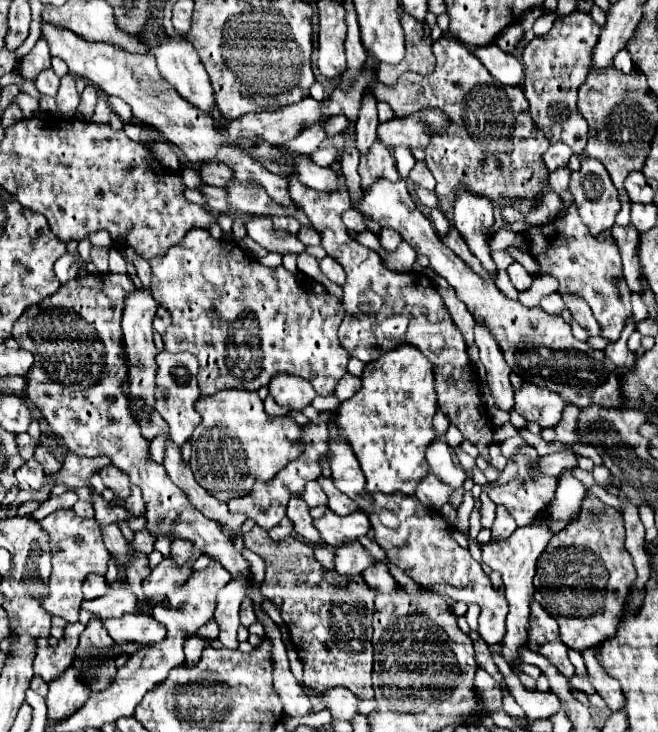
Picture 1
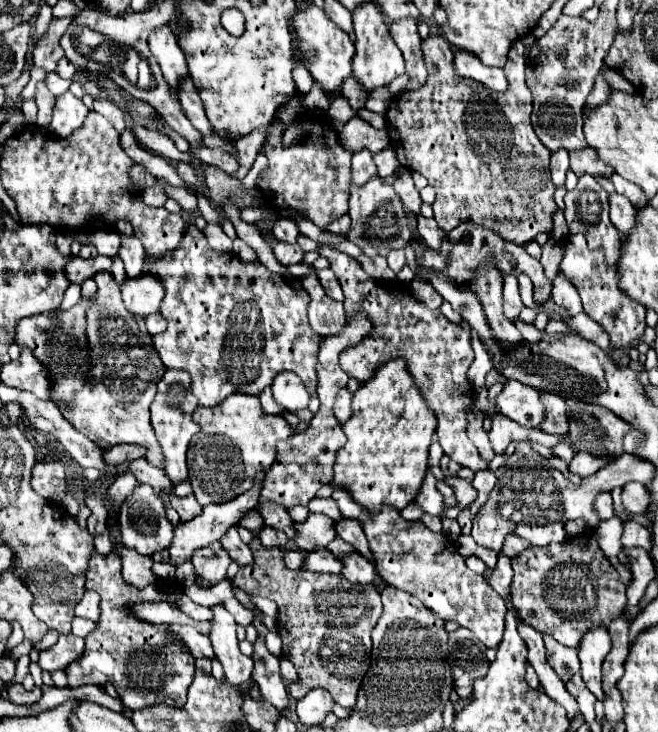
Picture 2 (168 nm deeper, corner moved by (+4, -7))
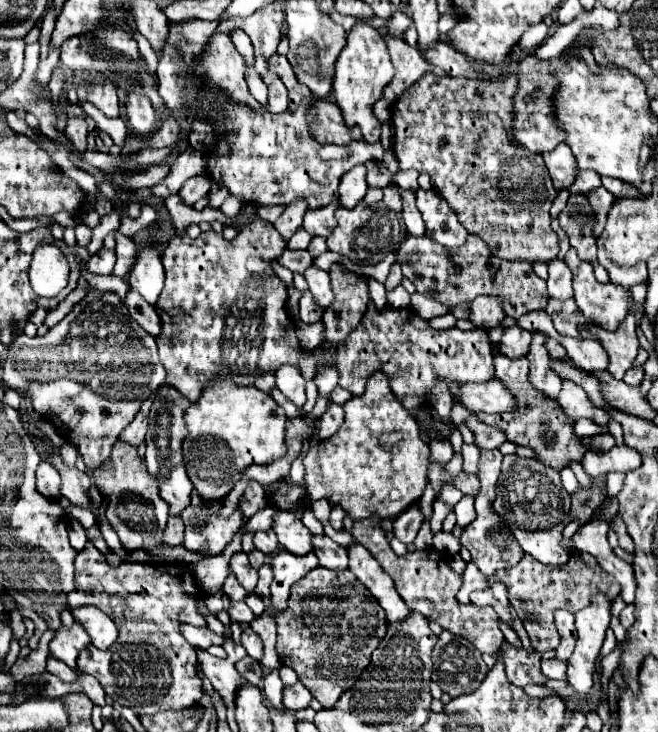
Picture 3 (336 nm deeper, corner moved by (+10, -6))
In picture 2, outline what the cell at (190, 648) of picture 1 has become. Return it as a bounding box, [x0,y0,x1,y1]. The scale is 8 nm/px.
[64,551,196,709]

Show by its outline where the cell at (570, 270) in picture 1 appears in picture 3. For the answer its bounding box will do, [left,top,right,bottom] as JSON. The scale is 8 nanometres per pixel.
[564,250,628,330]

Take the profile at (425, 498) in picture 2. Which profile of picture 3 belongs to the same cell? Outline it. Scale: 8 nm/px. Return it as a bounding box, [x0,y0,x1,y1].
[394,506,422,546]

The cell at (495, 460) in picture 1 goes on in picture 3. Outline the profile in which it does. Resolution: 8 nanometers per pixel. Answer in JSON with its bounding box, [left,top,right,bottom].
[454,498,476,528]

